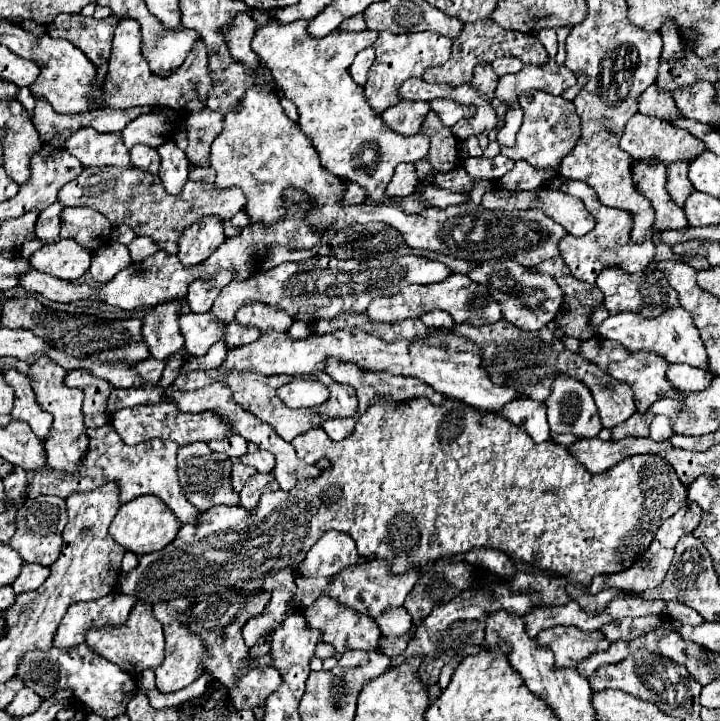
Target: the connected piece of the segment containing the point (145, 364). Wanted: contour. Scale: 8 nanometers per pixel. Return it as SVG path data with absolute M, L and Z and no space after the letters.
M149 357L149 359L141 361L141 363L137 363L133 369L137 369L139 377L143 379L143 387L157 385L159 379L161 379L161 373L163 373L163 361Z

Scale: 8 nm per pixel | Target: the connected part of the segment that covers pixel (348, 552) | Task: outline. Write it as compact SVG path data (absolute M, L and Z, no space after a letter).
M327 531L305 555L305 561L297 567L305 577L331 577L347 565L355 565L359 553L355 541L341 531Z

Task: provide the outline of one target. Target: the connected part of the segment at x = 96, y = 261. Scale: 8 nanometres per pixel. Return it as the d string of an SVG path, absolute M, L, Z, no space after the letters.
M111 240L107 245L103 245L103 249L97 249L95 253L92 253L89 273L95 281L107 283L119 271L131 264L132 260L127 246Z

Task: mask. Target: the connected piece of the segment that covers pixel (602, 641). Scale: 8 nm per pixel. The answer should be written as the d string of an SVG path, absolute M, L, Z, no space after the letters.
M565 625L541 631L537 635L537 643L553 651L555 669L575 667L583 657L589 657L595 651L605 651L611 645L599 629L583 631L579 627L565 627Z

